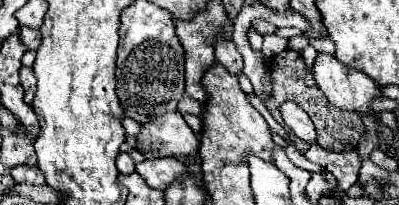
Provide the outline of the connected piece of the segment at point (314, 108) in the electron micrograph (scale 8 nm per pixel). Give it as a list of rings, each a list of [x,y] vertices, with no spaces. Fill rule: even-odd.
[[[284,49],[282,53],[278,53],[276,57],[268,59],[268,69],[270,69],[270,77],[272,77],[272,95],[266,103],[268,111],[272,113],[272,117],[282,123],[282,115],[280,115],[280,105],[284,101],[294,101],[298,103],[314,121],[316,125],[316,143],[328,151],[350,151],[358,145],[360,137],[364,135],[366,127],[362,123],[362,119],[356,113],[348,113],[346,109],[338,109],[336,105],[332,105],[328,101],[328,97],[324,97],[324,93],[320,93],[312,71],[304,67],[302,55],[294,49]]]

